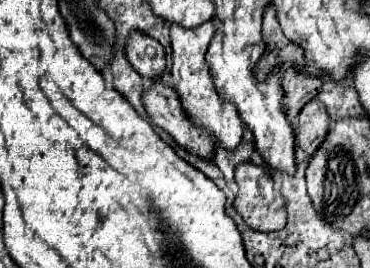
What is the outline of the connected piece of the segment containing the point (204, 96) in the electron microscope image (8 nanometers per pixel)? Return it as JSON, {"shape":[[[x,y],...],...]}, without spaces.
{"shape":[[[205,22],[197,28],[181,28],[179,24],[171,24],[169,28],[169,36],[171,36],[171,48],[173,48],[173,66],[171,66],[171,76],[175,80],[175,90],[181,98],[181,104],[185,108],[185,112],[189,114],[189,118],[203,128],[209,128],[215,138],[223,144],[223,148],[227,150],[235,150],[235,146],[241,142],[241,134],[243,134],[243,126],[241,120],[237,116],[237,108],[231,102],[225,102],[219,94],[217,88],[213,84],[213,76],[211,70],[207,66],[205,60],[205,52],[207,46],[211,42],[215,34],[215,26],[213,22]]]}

